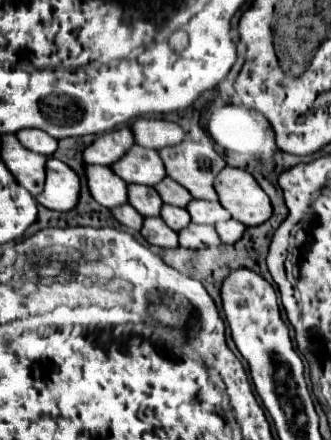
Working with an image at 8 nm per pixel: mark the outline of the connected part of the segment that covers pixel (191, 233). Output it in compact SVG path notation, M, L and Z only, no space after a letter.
M190 224L180 234L180 246L184 248L216 248L222 246L222 240L216 232L214 226L200 226L200 224Z

